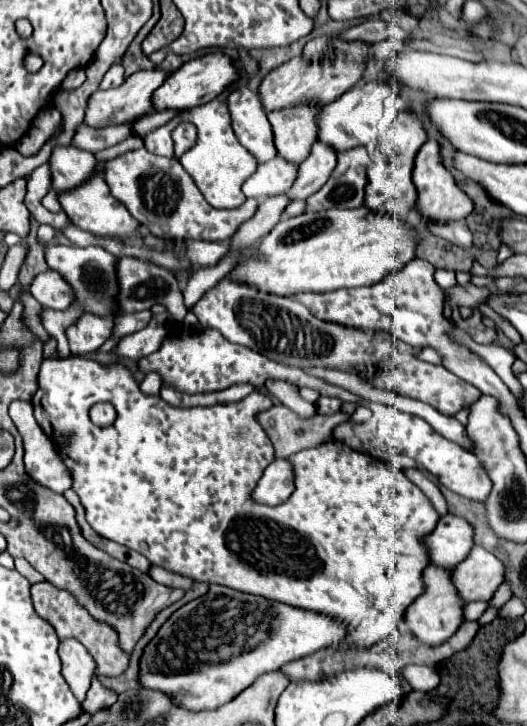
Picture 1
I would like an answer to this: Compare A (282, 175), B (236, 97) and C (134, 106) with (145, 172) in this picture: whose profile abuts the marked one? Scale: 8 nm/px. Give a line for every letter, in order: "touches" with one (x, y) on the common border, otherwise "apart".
A: touches (253, 197)
B: apart
C: apart

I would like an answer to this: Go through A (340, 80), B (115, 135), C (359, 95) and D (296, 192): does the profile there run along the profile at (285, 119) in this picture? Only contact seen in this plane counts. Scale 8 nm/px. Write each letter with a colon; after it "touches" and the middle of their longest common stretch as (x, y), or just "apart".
A: touches (291, 106)
B: apart
C: touches (315, 125)
D: touches (309, 153)

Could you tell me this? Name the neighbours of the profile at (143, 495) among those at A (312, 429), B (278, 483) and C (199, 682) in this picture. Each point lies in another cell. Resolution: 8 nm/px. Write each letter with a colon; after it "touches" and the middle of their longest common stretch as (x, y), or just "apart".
A: touches (265, 431)
B: touches (260, 478)
C: touches (288, 605)

